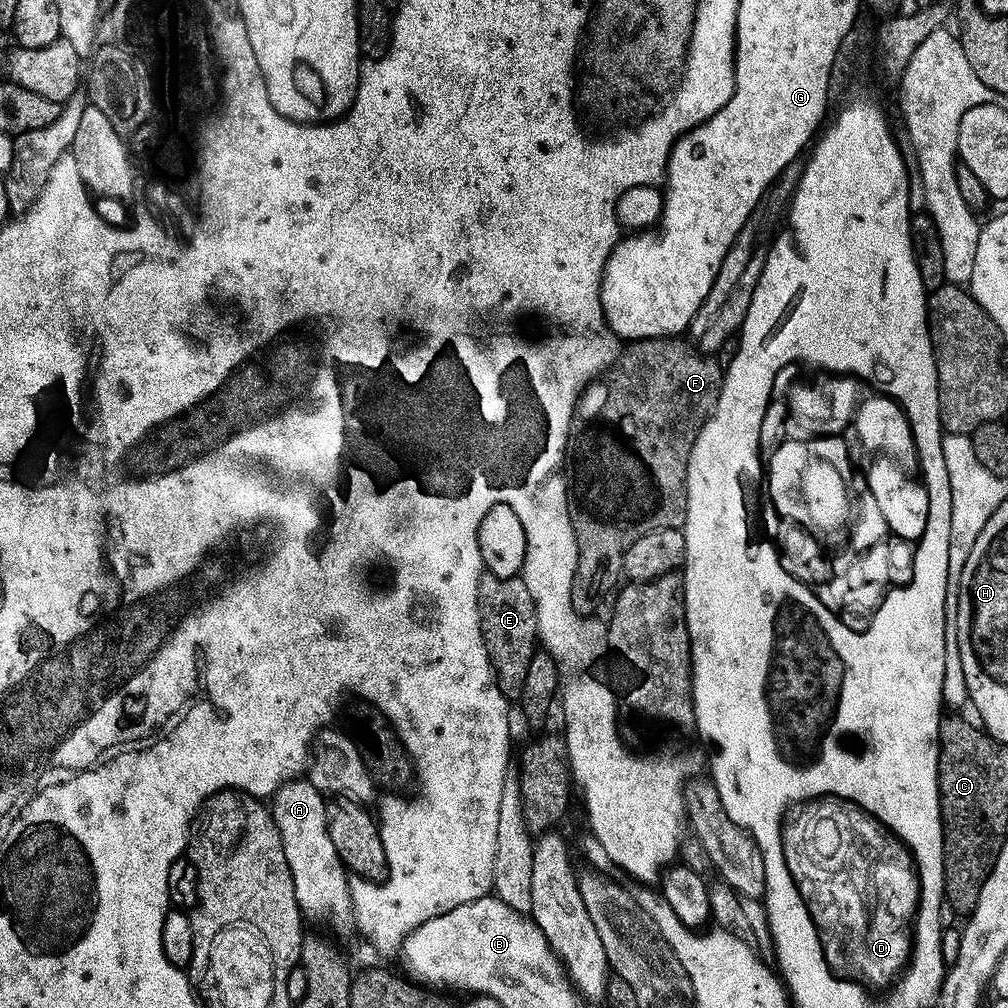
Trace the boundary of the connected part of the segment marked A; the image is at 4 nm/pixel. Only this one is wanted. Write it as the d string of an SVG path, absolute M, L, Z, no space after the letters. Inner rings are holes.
M307 778L284 781L270 800L272 817L278 826L286 862L294 878L295 897L305 917L328 922L344 934L354 928L353 911L349 896L348 874L326 830L325 795Z

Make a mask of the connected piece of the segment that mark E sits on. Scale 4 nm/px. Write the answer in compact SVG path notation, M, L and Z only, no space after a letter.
M485 571L478 582L478 614L480 615L480 629L486 646L486 654L490 658L490 666L496 672L496 681L509 701L520 699L520 691L526 678L526 670L530 670L530 658L538 651L538 618L536 617L536 596L528 589L528 584L520 576L502 578L495 571Z

